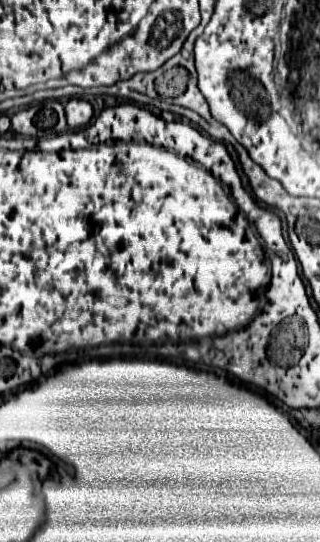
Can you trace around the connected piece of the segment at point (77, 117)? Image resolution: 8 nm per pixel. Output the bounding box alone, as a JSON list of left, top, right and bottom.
[65,99,93,129]

